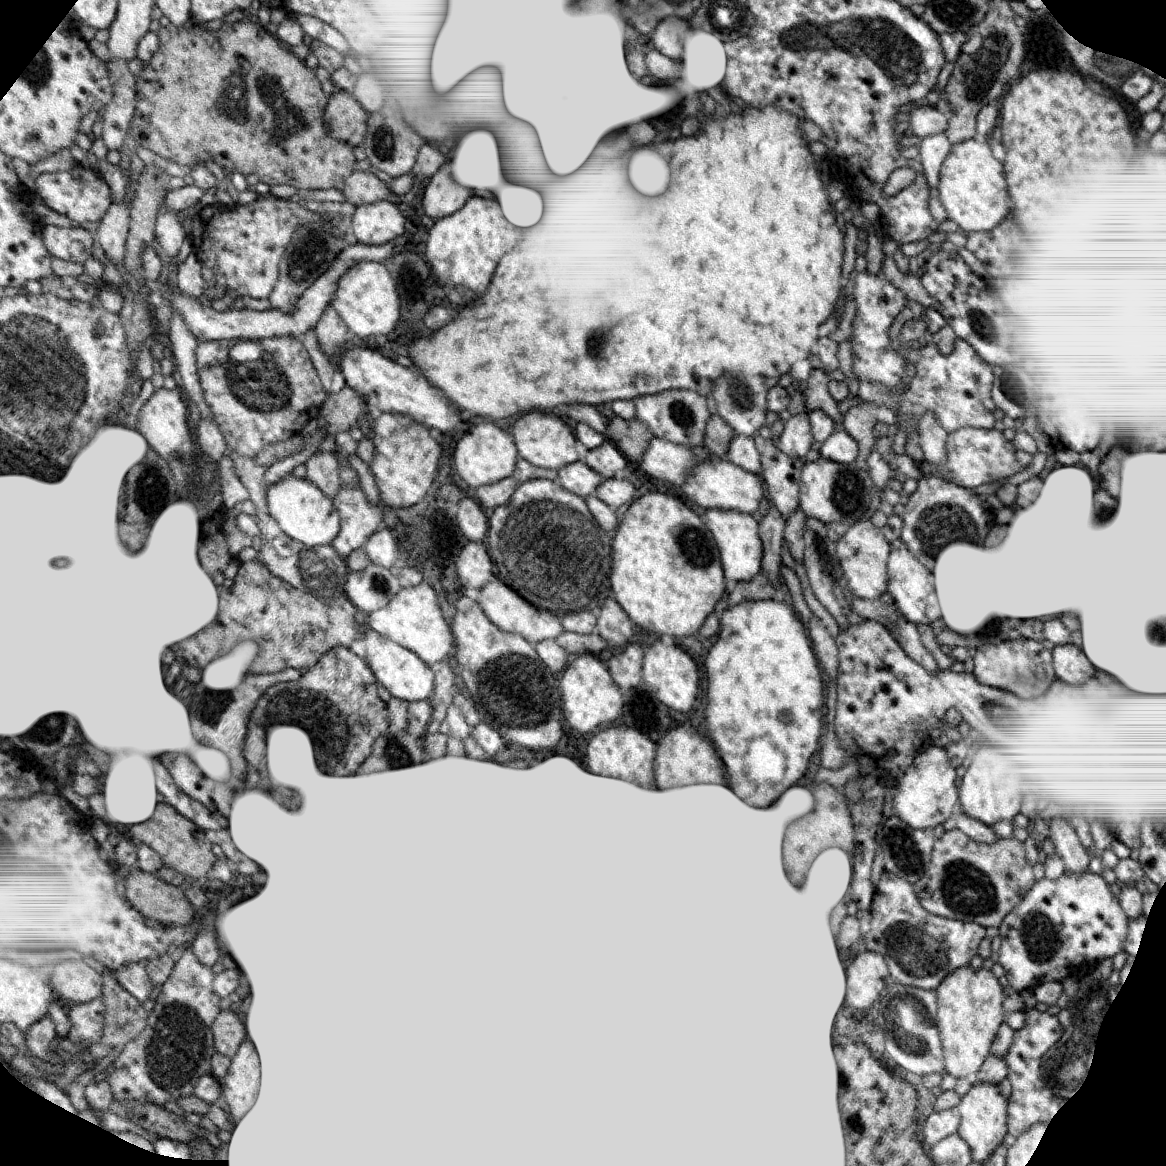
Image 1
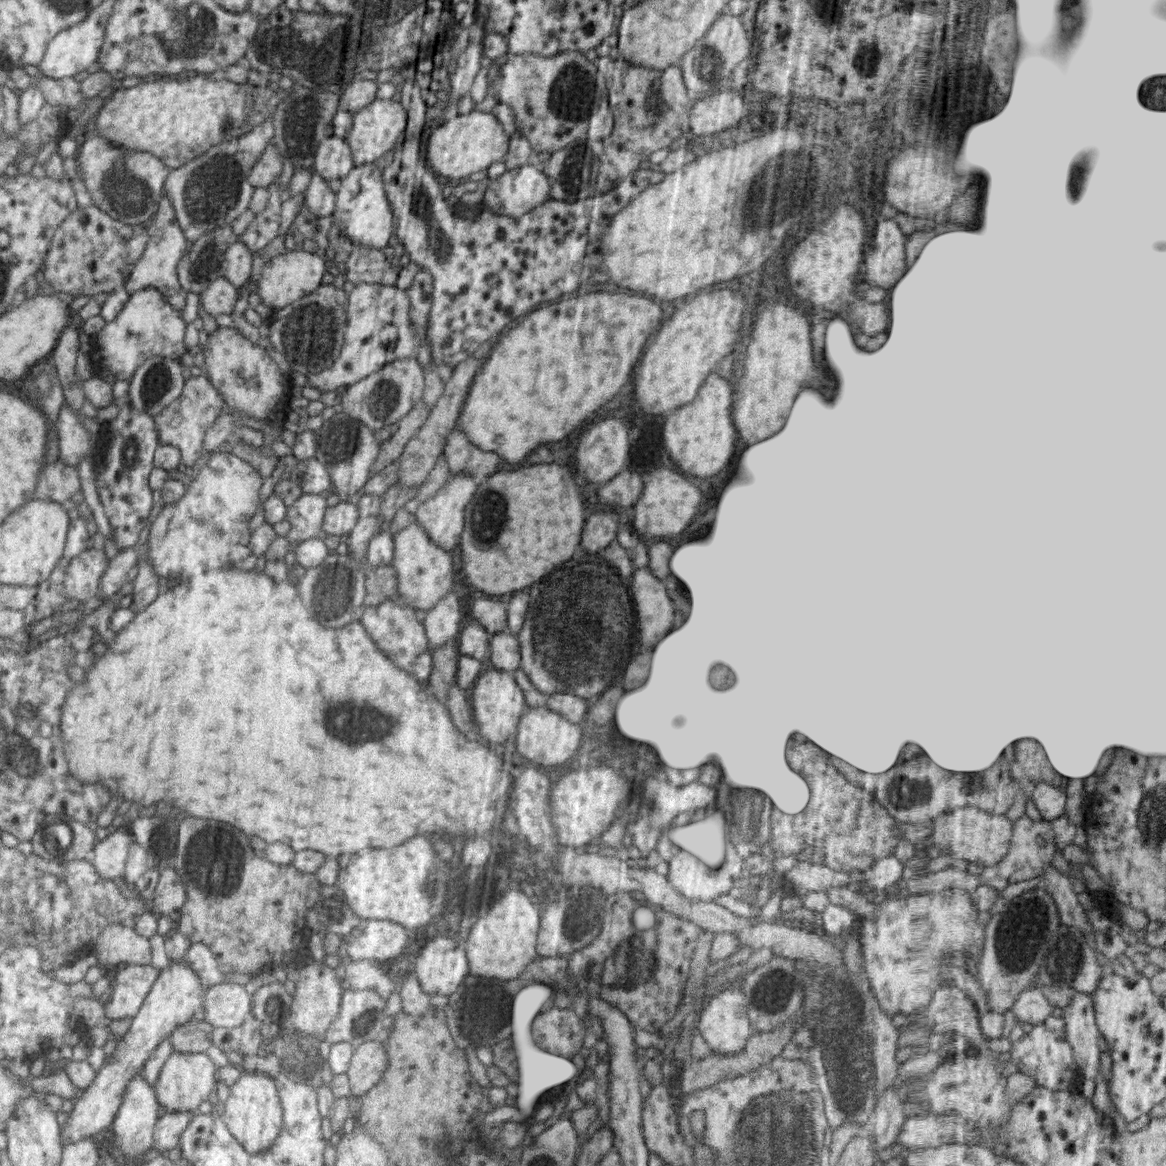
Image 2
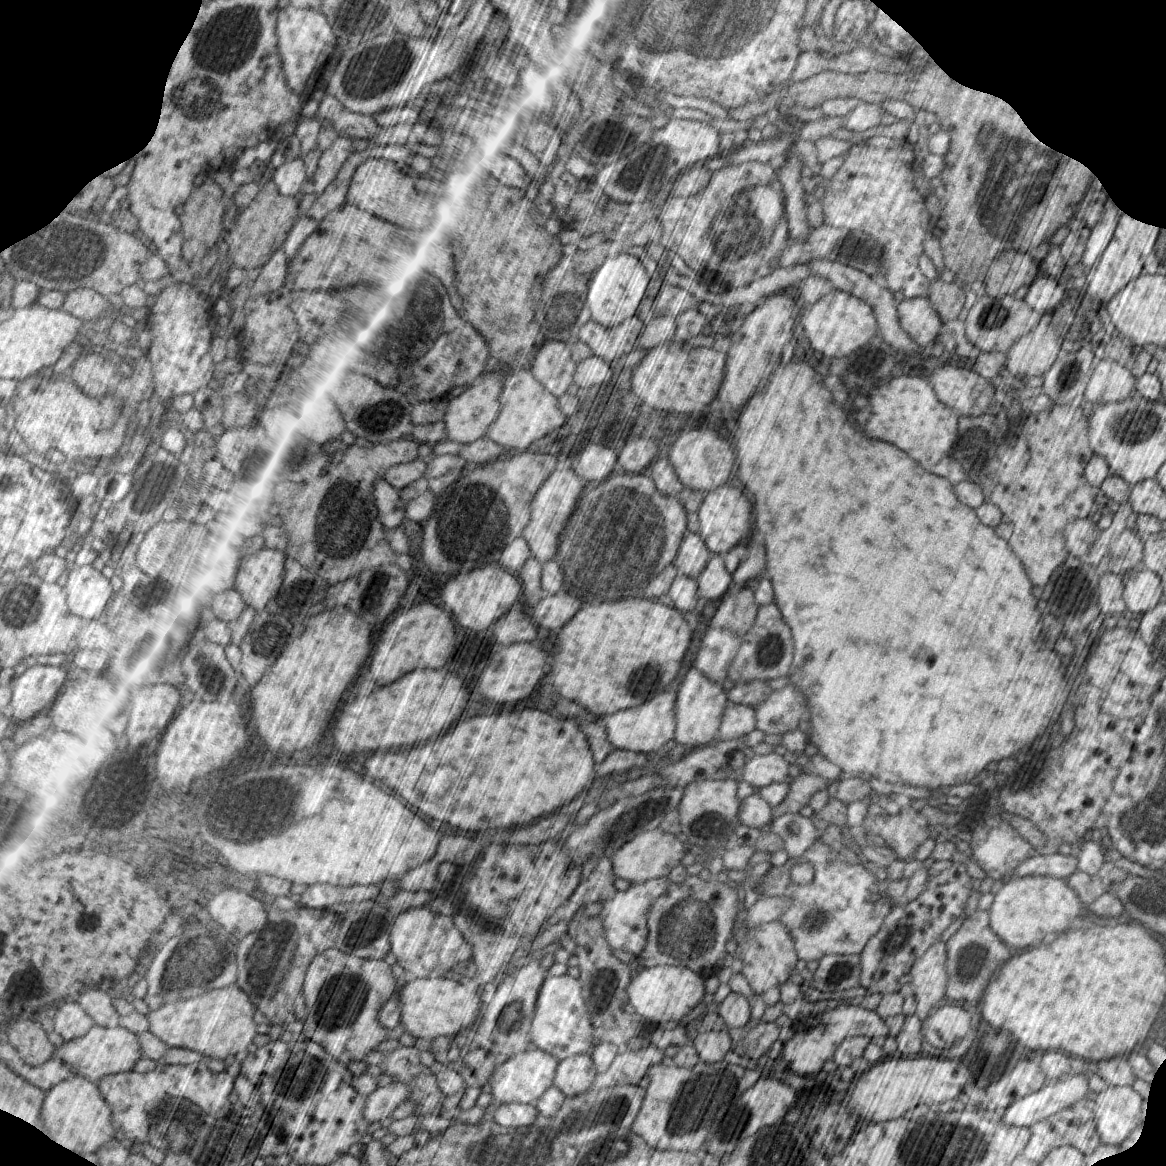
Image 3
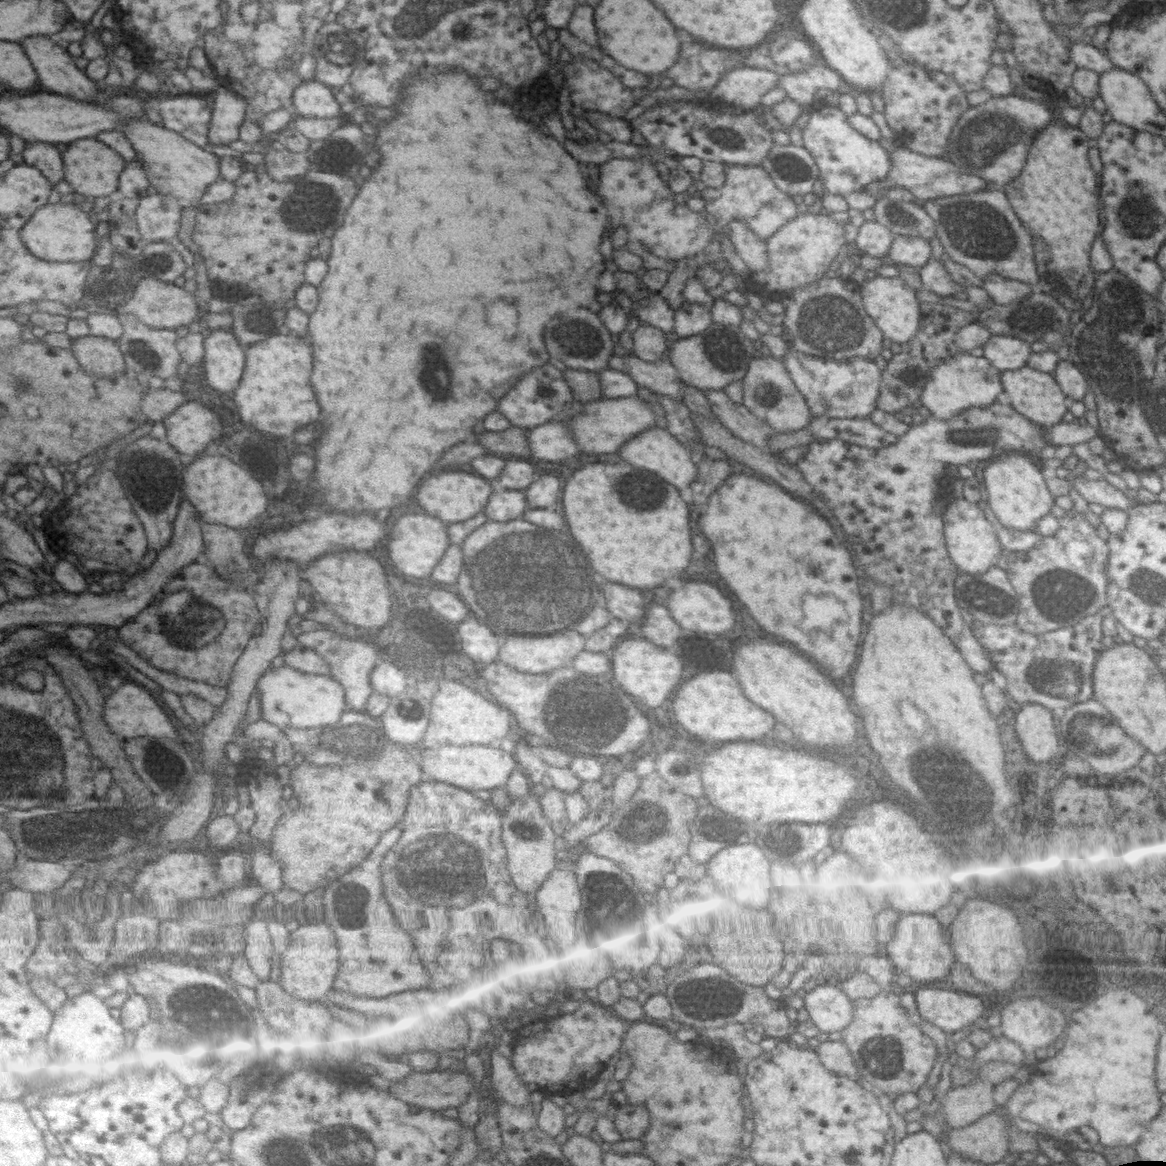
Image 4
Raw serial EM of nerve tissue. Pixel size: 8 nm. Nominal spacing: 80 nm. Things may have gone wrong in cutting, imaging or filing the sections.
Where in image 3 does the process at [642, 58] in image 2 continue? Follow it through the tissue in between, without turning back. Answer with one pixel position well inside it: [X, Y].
[219, 1022]

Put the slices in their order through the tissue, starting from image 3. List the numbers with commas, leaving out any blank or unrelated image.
3, 1, 4, 2

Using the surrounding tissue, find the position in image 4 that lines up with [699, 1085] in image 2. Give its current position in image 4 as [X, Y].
[66, 684]

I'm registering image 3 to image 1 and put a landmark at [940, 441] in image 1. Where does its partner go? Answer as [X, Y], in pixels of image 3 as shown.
[779, 909]

